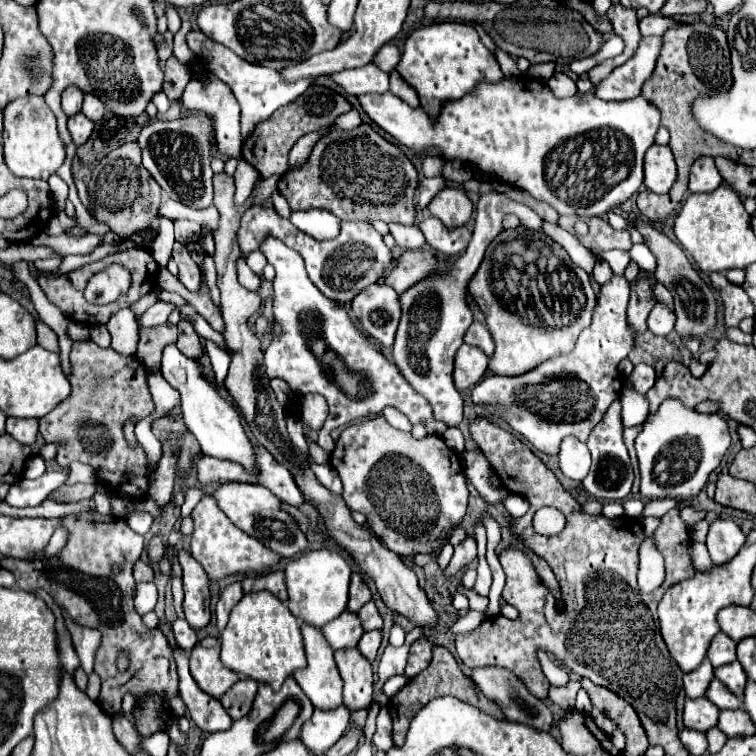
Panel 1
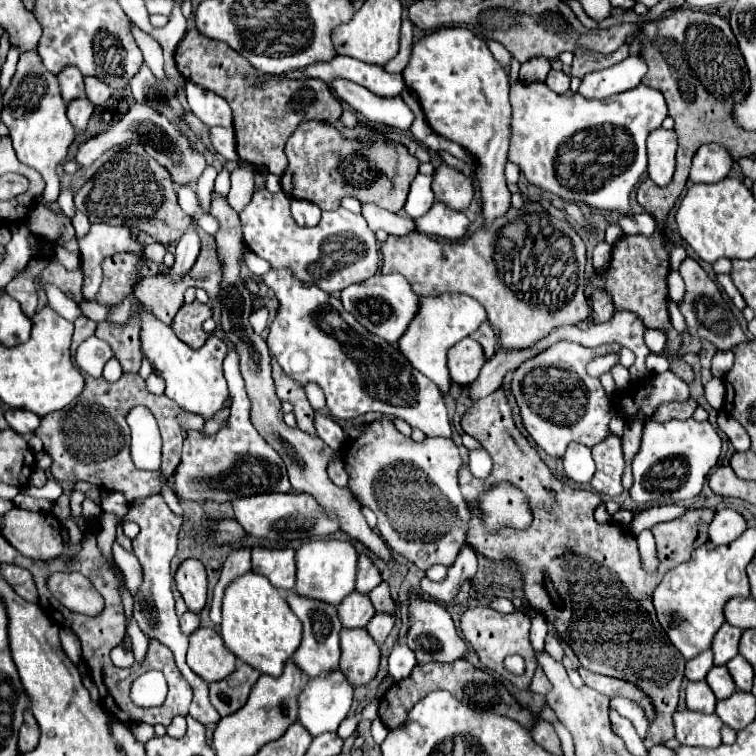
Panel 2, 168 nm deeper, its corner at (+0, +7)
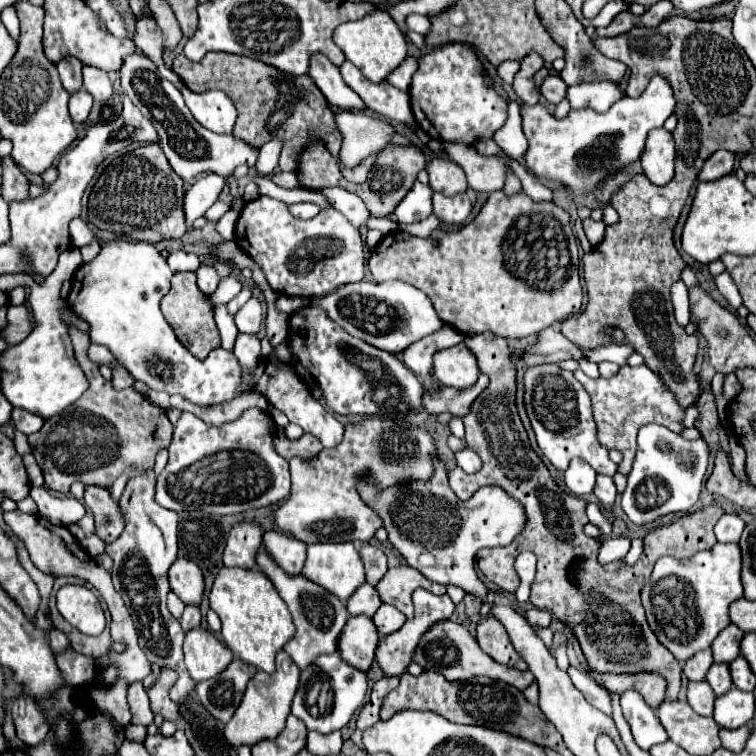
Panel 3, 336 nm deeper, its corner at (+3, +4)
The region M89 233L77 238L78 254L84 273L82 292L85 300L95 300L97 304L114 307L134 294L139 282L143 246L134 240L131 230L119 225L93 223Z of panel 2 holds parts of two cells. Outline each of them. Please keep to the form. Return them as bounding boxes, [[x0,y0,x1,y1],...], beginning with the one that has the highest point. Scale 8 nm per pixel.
[[77,223,143,301],[94,252,142,307]]

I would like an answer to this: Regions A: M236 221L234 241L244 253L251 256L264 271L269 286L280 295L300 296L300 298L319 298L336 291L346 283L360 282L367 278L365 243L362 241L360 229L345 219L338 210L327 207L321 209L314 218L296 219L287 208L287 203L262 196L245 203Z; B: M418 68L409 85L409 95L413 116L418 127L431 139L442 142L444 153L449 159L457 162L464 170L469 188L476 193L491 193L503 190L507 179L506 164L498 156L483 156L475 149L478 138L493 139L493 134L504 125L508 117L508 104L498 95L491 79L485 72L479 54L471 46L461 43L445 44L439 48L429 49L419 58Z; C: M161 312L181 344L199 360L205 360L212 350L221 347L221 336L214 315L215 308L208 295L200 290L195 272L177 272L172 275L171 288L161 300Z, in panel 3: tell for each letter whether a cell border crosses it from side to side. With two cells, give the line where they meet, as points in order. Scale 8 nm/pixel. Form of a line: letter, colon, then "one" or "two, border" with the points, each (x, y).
A: one
B: two, border (442, 143), (444, 141), (453, 141), (474, 145)
C: one

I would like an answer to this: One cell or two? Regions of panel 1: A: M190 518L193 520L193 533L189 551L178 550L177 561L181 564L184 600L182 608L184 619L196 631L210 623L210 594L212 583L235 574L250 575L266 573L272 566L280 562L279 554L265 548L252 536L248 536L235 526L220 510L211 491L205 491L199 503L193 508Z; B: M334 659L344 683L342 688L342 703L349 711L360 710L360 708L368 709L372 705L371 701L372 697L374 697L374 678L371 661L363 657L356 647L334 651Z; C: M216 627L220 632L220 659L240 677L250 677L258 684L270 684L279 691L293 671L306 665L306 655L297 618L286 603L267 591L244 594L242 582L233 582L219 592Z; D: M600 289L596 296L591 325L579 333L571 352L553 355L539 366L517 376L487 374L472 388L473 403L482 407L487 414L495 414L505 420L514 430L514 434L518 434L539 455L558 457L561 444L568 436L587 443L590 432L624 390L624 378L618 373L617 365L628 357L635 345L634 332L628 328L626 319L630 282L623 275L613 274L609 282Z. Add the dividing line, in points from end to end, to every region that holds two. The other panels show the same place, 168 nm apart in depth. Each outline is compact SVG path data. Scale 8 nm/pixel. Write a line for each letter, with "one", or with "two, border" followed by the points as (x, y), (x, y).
A: two, border (189, 550), (190, 555), (204, 569), (211, 583)
B: one
C: two, border (244, 594), (228, 613), (227, 621), (220, 633)
D: one

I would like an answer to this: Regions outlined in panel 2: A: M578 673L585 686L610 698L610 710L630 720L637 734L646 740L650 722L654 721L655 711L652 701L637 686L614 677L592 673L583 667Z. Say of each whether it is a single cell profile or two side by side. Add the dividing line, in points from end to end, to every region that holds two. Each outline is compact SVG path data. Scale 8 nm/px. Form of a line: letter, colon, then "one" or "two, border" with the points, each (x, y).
A: two, border (610, 698), (622, 696), (633, 700), (641, 707), (644, 715), (650, 721)

